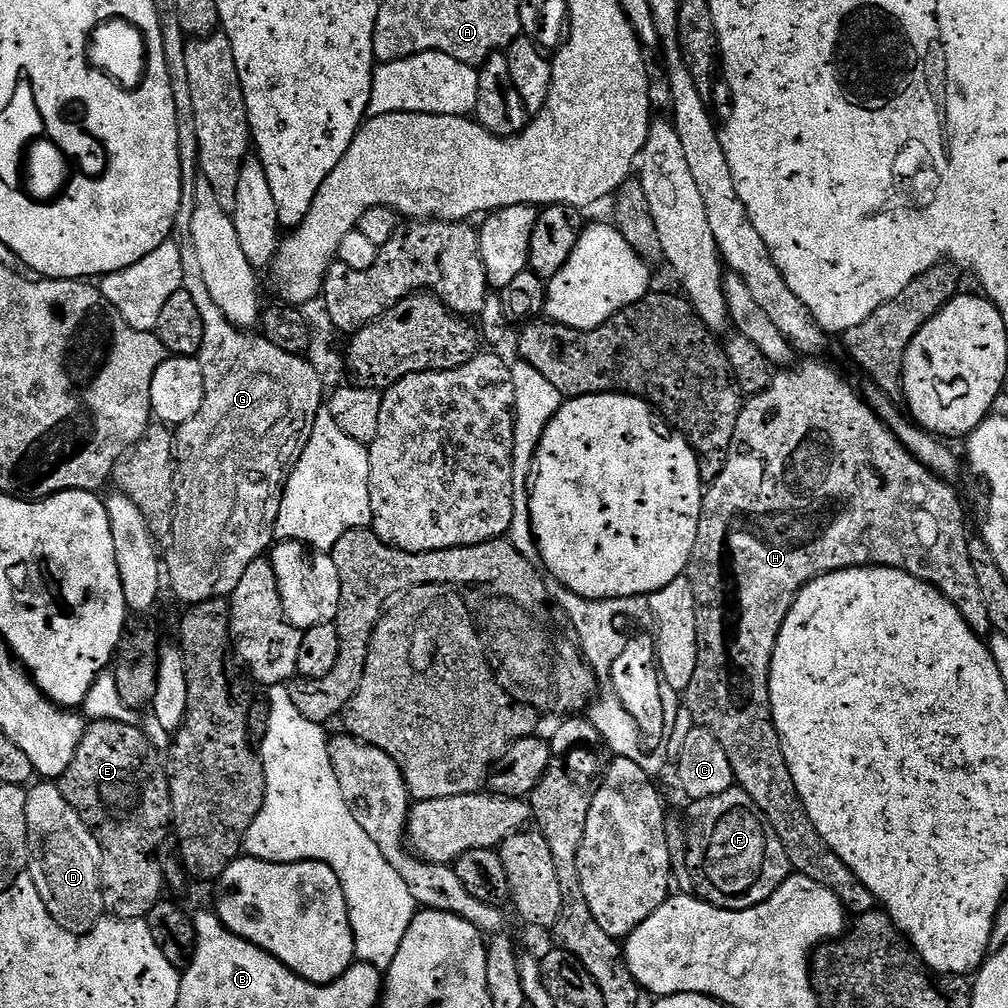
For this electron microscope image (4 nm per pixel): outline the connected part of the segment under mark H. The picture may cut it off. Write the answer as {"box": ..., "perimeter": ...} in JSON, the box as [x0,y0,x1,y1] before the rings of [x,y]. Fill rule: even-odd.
{"box":[686,358,993,916],"perimeter":[[[804,358],[800,365],[785,367],[777,371],[772,377],[770,386],[764,392],[756,396],[747,397],[744,401],[744,409],[740,412],[738,426],[734,430],[732,448],[728,451],[728,461],[718,474],[714,483],[707,485],[704,493],[704,501],[700,507],[700,521],[698,522],[698,538],[694,542],[694,554],[688,563],[687,577],[690,586],[694,586],[694,602],[696,603],[696,621],[698,622],[698,666],[694,670],[694,678],[690,678],[690,686],[686,693],[686,707],[690,710],[693,721],[699,727],[710,730],[714,738],[726,750],[726,758],[730,758],[733,781],[754,802],[758,802],[758,810],[766,814],[770,826],[778,834],[782,847],[786,849],[786,858],[793,873],[814,878],[822,886],[826,886],[842,902],[842,906],[849,913],[856,916],[864,916],[873,911],[874,901],[870,890],[862,886],[862,882],[826,846],[822,834],[810,822],[810,814],[806,814],[806,806],[802,806],[802,798],[794,786],[794,778],[790,778],[790,766],[786,766],[786,754],[782,750],[782,742],[778,730],[774,726],[772,707],[770,706],[770,674],[772,673],[772,659],[774,658],[774,646],[778,642],[778,634],[782,630],[782,622],[786,622],[786,614],[790,614],[790,606],[794,606],[796,595],[801,592],[813,580],[827,572],[837,572],[843,568],[901,568],[903,572],[909,572],[914,578],[918,578],[927,584],[933,584],[958,610],[968,625],[976,631],[977,636],[984,638],[993,631],[990,622],[990,614],[986,610],[986,598],[982,598],[982,586],[978,586],[978,574],[974,574],[974,566],[970,558],[968,541],[970,533],[964,525],[964,504],[960,501],[958,493],[952,489],[949,481],[941,480],[934,475],[927,466],[918,462],[906,446],[889,430],[888,425],[880,419],[880,415],[873,410],[863,395],[860,396],[852,389],[852,384],[844,376],[839,376],[828,364],[823,364],[820,358]]]}

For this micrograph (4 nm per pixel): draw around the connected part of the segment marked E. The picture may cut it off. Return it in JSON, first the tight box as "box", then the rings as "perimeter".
{"box":[58,720,173,920],"perimeter":[[[109,720],[89,723],[84,737],[76,748],[70,766],[58,781],[62,794],[78,810],[86,826],[98,838],[102,850],[100,881],[104,891],[104,910],[109,917],[118,920],[143,920],[165,895],[166,864],[160,861],[164,839],[173,827],[172,799],[168,789],[168,773],[165,765],[156,757],[156,748],[144,737],[143,727]]]}

